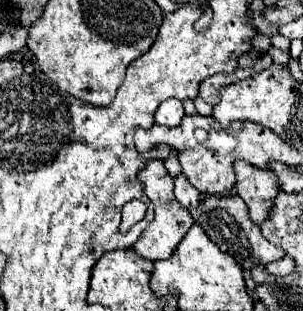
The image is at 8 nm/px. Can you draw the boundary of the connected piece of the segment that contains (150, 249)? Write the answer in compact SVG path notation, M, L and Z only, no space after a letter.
M147 161L145 167L139 171L139 181L143 185L143 189L149 197L149 201L155 207L155 219L153 223L149 223L149 227L141 233L141 237L137 239L137 243L133 245L133 251L147 259L147 261L159 261L159 259L167 259L171 257L171 253L175 251L175 247L179 245L179 241L185 237L185 233L189 231L189 227L193 225L191 213L181 207L181 203L175 199L173 195L173 179L167 175L165 165L161 161Z

